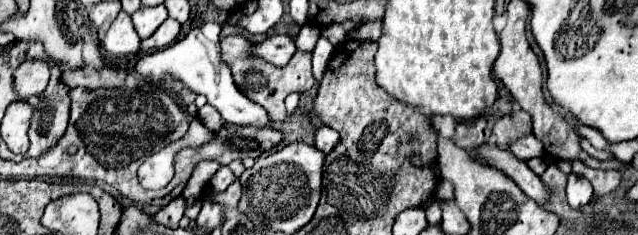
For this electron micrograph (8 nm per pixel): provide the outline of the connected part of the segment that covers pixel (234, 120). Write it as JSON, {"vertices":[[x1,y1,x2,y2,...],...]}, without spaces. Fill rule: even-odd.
{"vertices":[[208,21,202,27,190,29,190,33,184,39,176,41,174,45,150,55,142,55,140,61,136,61,134,65,134,73,142,75,144,79,152,83,162,83,166,77,182,81,182,85,186,85,196,95,206,95,208,103,218,109,218,113,222,115,226,123,232,123,232,125,254,125,254,123,268,125,270,123,266,111,258,103,242,95,234,85,232,73,228,71,228,65,222,61,222,55,220,55,220,23]]}

